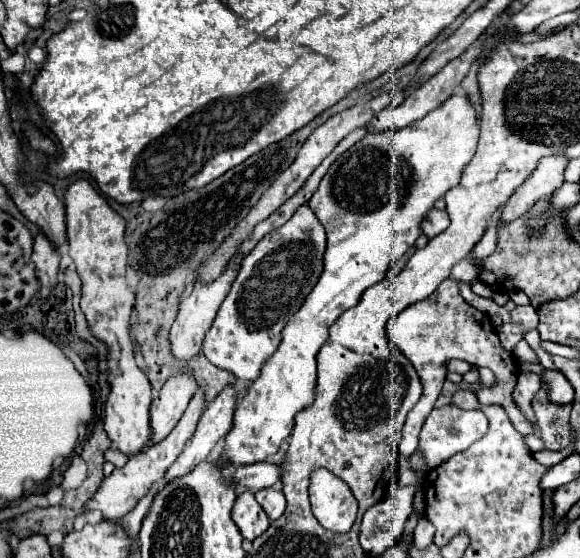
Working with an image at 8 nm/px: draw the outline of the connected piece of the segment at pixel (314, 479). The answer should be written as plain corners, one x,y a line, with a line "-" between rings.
327,468
311,472
309,500
313,516
333,532
349,532
357,516
357,500
351,488

